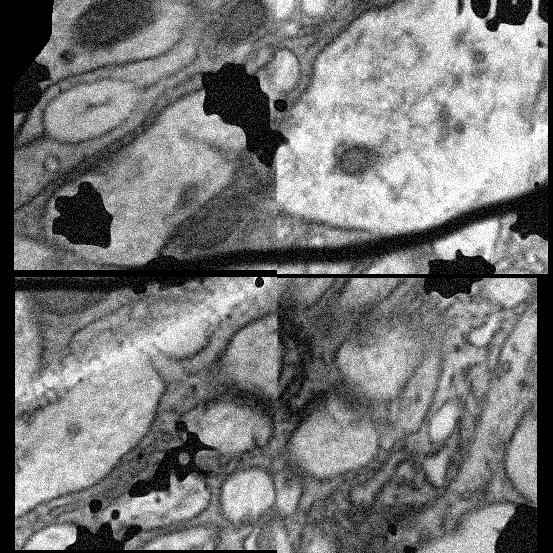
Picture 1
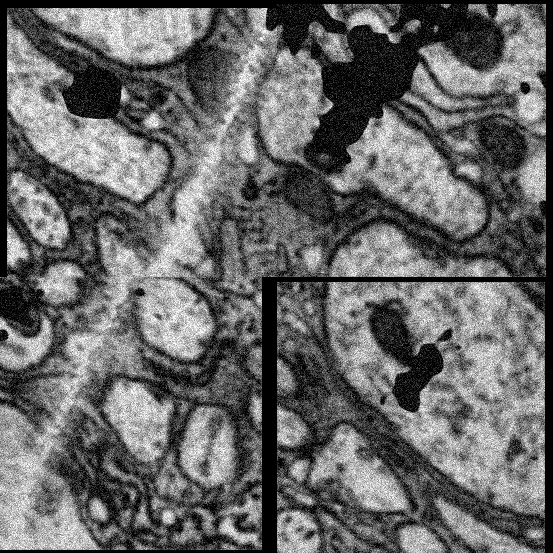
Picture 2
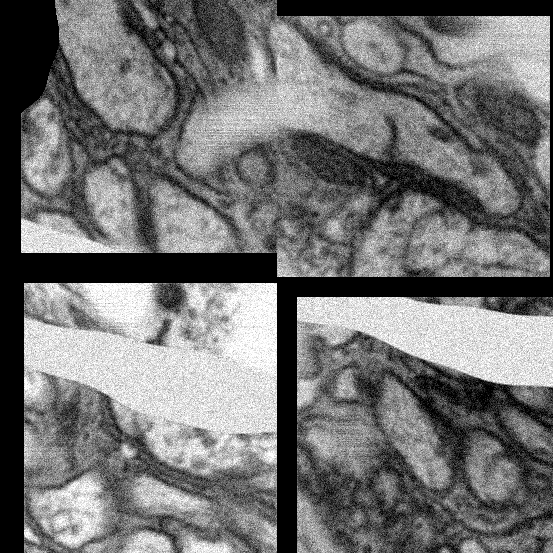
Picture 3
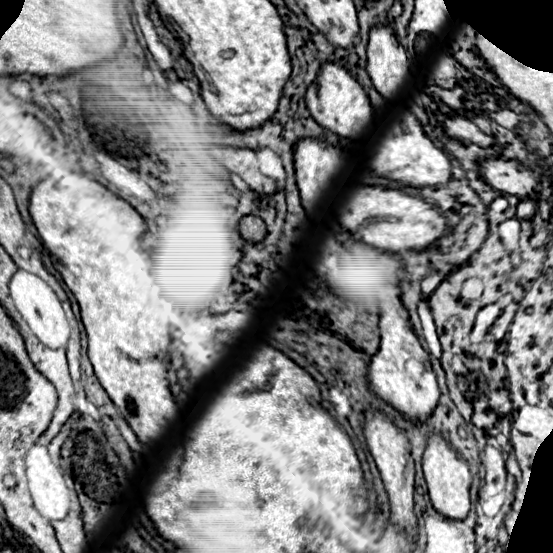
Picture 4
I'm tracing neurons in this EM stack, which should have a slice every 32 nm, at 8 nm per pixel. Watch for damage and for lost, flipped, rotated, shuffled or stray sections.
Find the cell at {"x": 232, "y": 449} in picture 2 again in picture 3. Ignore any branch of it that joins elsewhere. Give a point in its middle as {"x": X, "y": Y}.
{"x": 492, "y": 471}

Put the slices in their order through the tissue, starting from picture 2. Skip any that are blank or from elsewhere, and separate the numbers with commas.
2, 1, 3, 4

